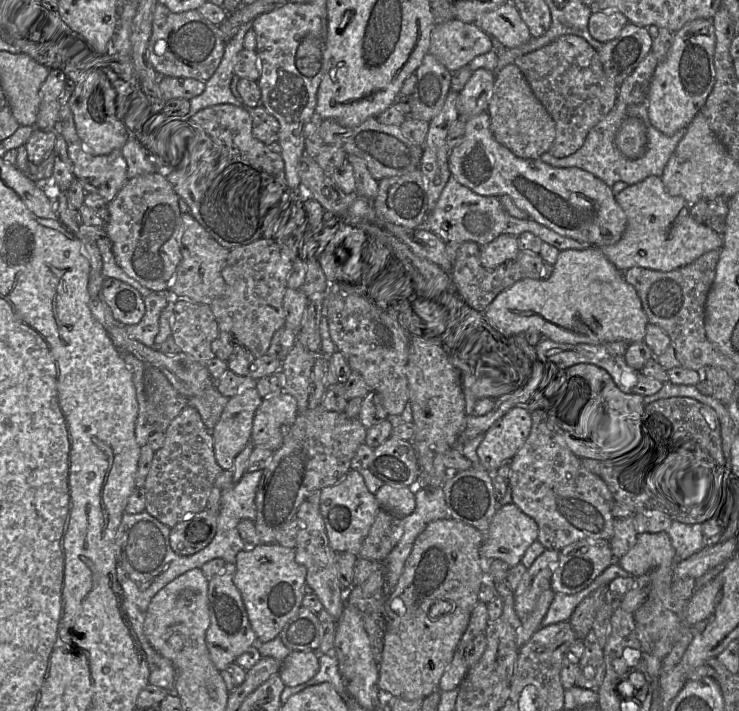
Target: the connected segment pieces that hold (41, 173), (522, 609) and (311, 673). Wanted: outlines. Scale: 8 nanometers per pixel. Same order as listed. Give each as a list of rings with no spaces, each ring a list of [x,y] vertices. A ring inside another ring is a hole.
[[[35,128],[25,144],[31,179],[35,181],[51,179],[54,170],[55,142],[54,131]]]
[[[545,549],[525,572],[514,591],[514,609],[520,620],[525,620],[529,616],[540,595],[550,588],[559,557],[559,551]]]
[[[291,652],[283,662],[280,677],[285,686],[295,687],[312,679],[318,671],[318,652]]]

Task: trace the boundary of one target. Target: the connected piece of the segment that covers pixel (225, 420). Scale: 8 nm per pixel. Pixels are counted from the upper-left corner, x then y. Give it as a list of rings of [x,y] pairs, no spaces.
[[[252,382],[224,407],[212,432],[215,458],[223,470],[230,469],[237,455],[251,442],[253,418],[262,401],[256,382]]]

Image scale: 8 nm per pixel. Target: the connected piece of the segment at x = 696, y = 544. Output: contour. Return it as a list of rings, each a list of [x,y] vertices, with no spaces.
[[[672,519],[665,530],[676,552],[676,560],[684,560],[701,550],[709,541],[701,521]]]

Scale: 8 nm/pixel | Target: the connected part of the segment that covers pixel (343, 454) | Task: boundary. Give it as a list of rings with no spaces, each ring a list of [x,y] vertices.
[[[322,406],[308,409],[298,414],[295,422],[289,426],[283,443],[274,451],[268,466],[262,470],[263,476],[256,491],[255,528],[259,544],[276,543],[277,535],[296,518],[300,505],[316,490],[333,486],[342,481],[351,470],[351,461],[360,445],[365,443],[367,428],[358,418],[350,418],[345,412],[327,411]]]

